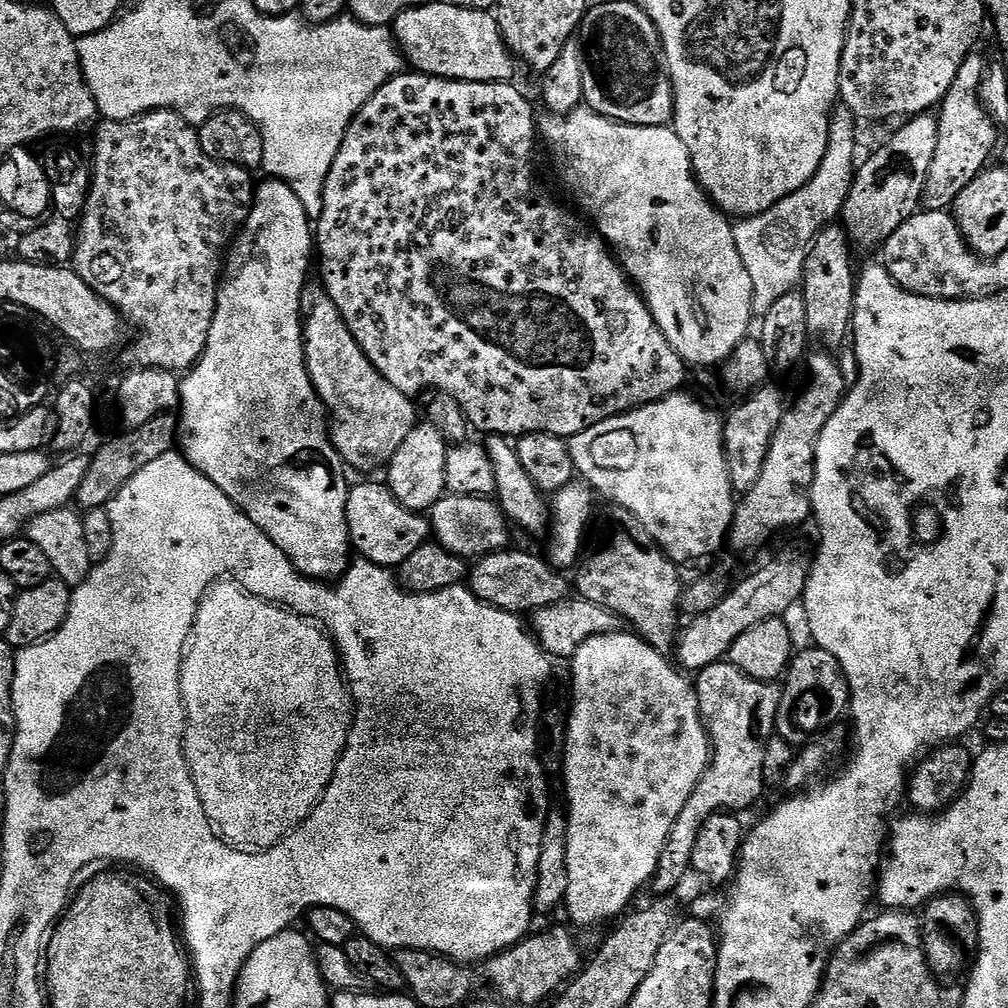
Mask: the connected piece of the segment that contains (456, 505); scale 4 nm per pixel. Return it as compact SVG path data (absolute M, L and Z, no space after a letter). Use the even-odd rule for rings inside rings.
M446 494L432 507L430 528L435 543L452 556L479 558L492 552L502 552L509 547L508 528L510 521L499 503L486 496L457 496Z

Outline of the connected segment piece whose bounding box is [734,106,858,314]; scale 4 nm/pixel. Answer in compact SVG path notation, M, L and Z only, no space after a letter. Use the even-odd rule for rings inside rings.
M843 106L833 108L828 149L814 178L810 178L810 182L806 182L802 190L782 198L782 202L778 202L770 210L741 219L735 225L734 242L750 274L750 282L754 282L753 313L768 312L784 294L790 294L801 287L812 243L825 226L835 221L832 220L835 216L837 219L843 213L858 167L856 127L858 121L850 109Z

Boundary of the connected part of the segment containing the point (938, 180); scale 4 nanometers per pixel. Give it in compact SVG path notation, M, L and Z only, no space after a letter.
M973 54L962 62L954 86L938 106L938 146L934 150L934 162L930 174L926 174L923 207L930 212L947 212L952 203L978 178L978 174L989 167L992 151L996 148L996 131L998 125L992 115L984 108L980 100L980 87L984 81L986 63L979 54Z

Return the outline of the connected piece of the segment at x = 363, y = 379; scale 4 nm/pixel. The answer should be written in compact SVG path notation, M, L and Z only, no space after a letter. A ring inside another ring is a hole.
M321 298L304 320L304 357L316 393L328 409L332 444L345 465L360 472L383 469L418 423L413 397L402 394L398 386L390 386L378 374L338 314L338 306L327 298Z

